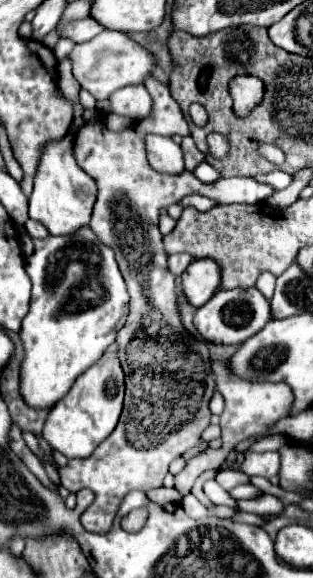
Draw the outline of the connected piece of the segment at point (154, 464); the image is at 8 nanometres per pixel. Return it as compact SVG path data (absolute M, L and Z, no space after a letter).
M148 75L144 87L152 97L152 111L146 119L114 133L104 125L104 115L98 115L76 133L76 163L98 185L90 227L100 243L114 249L130 293L130 315L116 337L120 347L118 357L126 375L126 399L118 427L90 457L72 459L66 467L58 469L60 483L68 491L74 493L88 487L96 493L94 503L82 513L82 525L94 533L106 533L112 527L114 513L128 491L160 487L172 459L196 447L202 431L210 425L208 403L216 391L216 383L208 347L206 341L192 337L182 325L176 281L168 271L168 255L158 231L160 207L169 207L192 193L206 195L218 203L260 203L274 193L270 185L256 183L250 177L220 179L216 185L204 185L188 171L184 175L156 173L146 161L144 137L148 134L183 137L190 131L168 85Z

